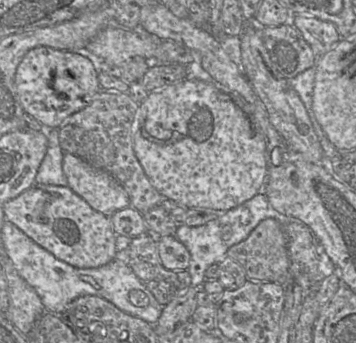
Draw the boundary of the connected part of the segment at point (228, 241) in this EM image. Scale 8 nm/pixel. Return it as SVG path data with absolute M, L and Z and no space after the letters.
M260 192L241 205L226 211L221 217L201 226L179 224L175 237L188 249L191 259L188 273L191 275L191 286L201 288L206 281L205 272L213 264L219 265L227 258L228 249L245 240L253 229L264 219L275 218L278 214L270 205L264 192Z

